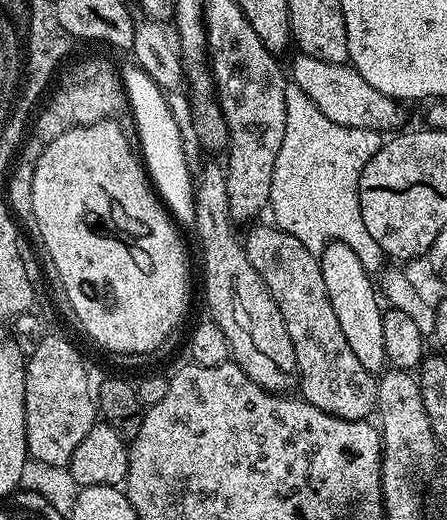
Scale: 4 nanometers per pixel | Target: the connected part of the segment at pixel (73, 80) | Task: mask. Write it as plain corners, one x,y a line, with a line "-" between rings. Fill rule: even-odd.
84,60
76,64
64,77
59,77
60,85
52,96
52,101
39,109
34,123
30,128
30,136
37,140
40,146
54,142
58,134
66,134
71,128
81,128
97,124
103,120
119,117
119,112
129,111
128,100
124,94
121,73
117,65
108,60
-
36,124
36,125
35,125

